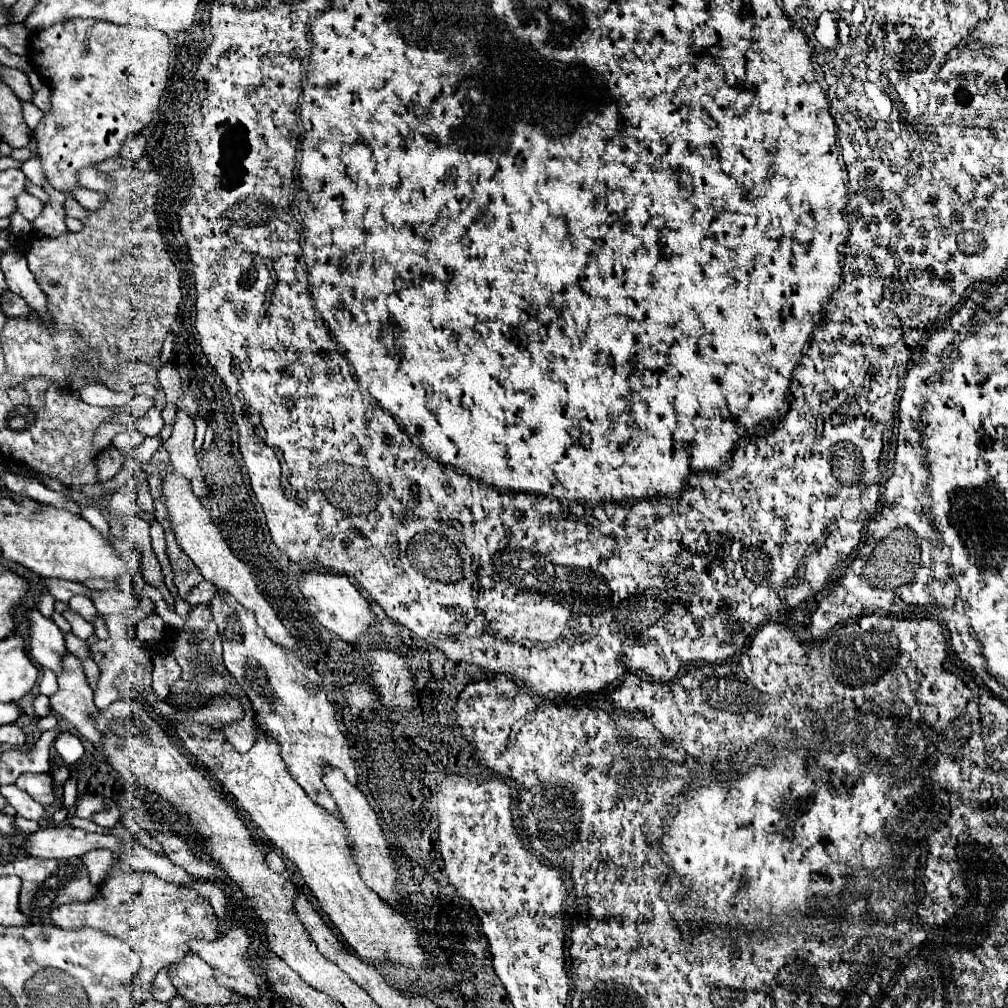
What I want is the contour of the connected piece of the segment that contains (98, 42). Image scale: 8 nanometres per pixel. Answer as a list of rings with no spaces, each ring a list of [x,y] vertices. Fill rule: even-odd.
[[[69,20],[37,32],[31,40],[29,60],[51,88],[53,102],[53,112],[45,114],[35,130],[37,152],[49,184],[71,198],[71,192],[81,188],[77,180],[81,168],[91,168],[93,164],[121,156],[121,150],[131,134],[151,124],[159,98],[169,82],[169,38],[151,28],[117,26],[101,20]]]

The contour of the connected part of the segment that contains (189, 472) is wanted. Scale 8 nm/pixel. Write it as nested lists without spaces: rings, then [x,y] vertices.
[[[183,382],[181,390],[183,390],[183,396],[179,398],[179,404],[177,404],[173,434],[169,436],[169,440],[163,442],[163,446],[171,456],[173,470],[191,482],[193,494],[205,496],[209,490],[207,490],[207,484],[199,468],[199,460],[193,450],[193,440],[195,440],[195,418],[193,416],[199,414],[199,404],[195,402],[189,384]]]

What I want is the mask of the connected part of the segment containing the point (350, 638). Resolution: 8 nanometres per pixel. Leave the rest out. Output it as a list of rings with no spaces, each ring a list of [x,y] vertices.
[[[309,572],[301,582],[301,594],[305,596],[309,610],[315,614],[317,622],[349,644],[359,644],[359,634],[367,632],[369,626],[375,622],[371,604],[365,598],[361,598],[361,594],[349,582],[347,576]]]

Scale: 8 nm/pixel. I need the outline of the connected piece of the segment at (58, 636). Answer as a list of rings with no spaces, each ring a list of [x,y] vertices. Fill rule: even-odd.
[[[29,610],[31,640],[29,652],[43,668],[49,668],[57,676],[63,672],[63,656],[69,652],[65,646],[63,632],[55,626],[51,618],[45,618],[39,610]]]

